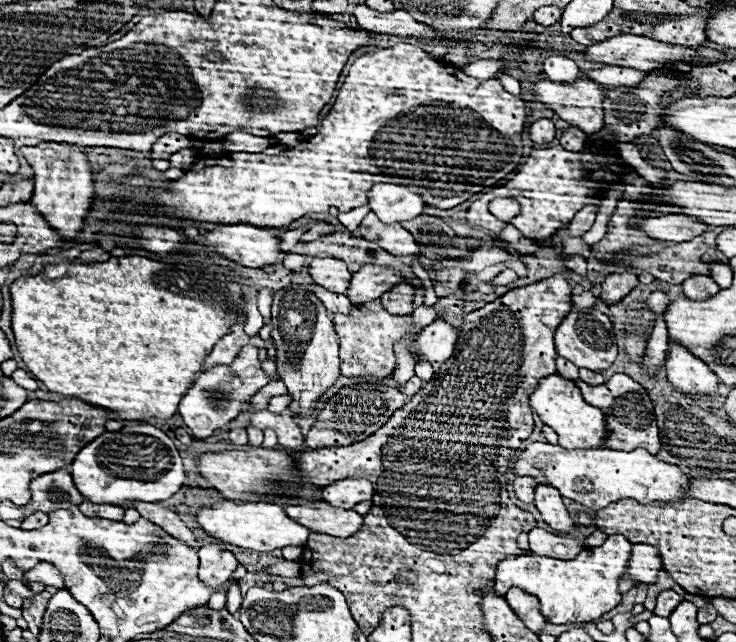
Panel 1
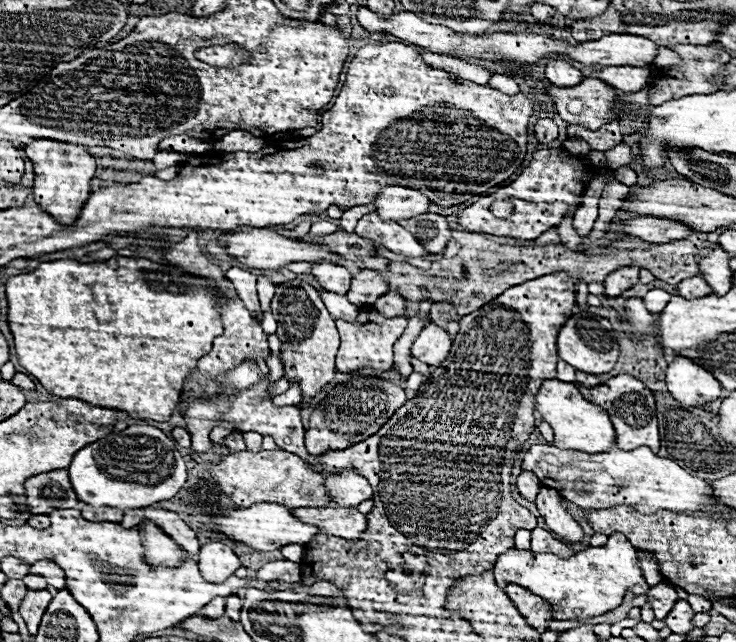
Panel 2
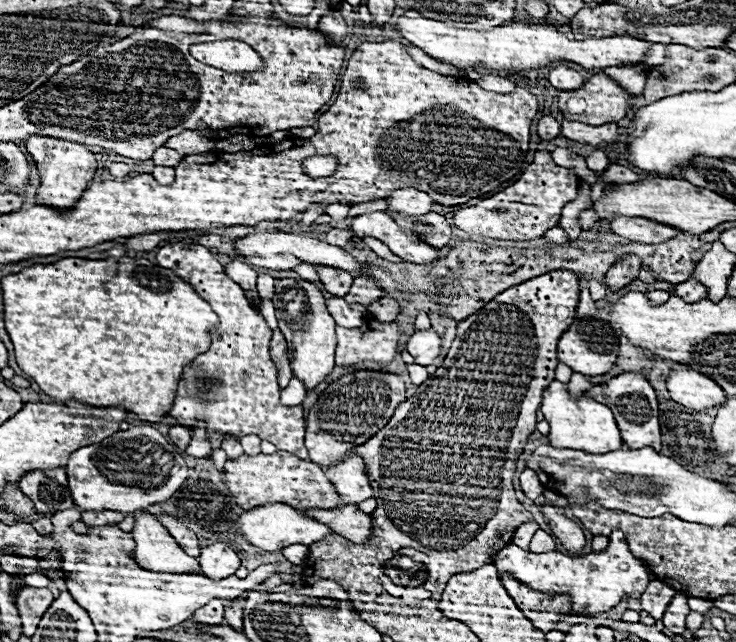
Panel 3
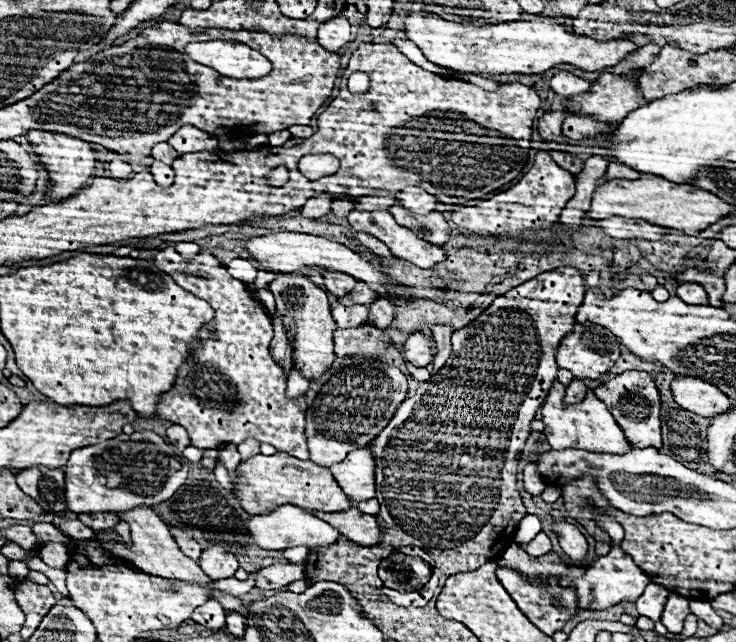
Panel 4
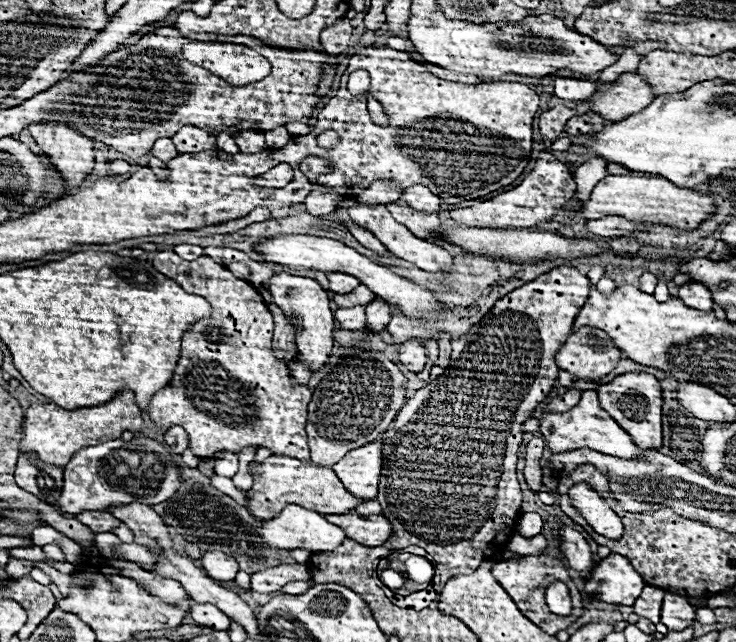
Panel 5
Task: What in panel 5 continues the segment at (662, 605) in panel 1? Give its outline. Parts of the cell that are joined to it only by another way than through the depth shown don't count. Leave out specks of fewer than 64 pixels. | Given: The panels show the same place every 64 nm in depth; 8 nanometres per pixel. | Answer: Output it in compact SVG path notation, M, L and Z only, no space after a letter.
M646 586L642 590L642 594L638 596L638 600L634 602L634 612L638 616L644 616L644 618L652 620L654 624L658 624L660 622L660 610L662 610L664 594L666 594L666 590L662 590L662 588Z

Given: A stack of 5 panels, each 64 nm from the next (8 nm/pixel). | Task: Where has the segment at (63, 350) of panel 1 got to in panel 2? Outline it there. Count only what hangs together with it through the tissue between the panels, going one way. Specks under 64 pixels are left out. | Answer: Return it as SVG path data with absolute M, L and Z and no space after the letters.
M114 256L106 262L88 262L88 264L80 264L76 260L42 262L36 270L10 278L6 282L6 296L8 296L8 324L14 336L16 354L20 358L20 364L28 370L28 374L36 376L36 380L50 394L56 394L60 398L78 398L92 406L122 410L130 414L130 418L150 418L156 422L168 422L174 410L178 408L184 380L194 370L194 364L198 364L198 360L206 352L210 352L212 340L224 332L222 316L218 312L218 296L214 296L214 292L206 288L206 280L200 280L198 276L190 276L188 272L182 272L180 268L174 268L168 264L156 264L146 258Z

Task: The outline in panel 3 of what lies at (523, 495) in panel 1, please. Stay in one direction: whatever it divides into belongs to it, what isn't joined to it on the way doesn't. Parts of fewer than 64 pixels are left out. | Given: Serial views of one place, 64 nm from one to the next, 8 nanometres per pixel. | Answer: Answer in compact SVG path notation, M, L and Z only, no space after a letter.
M526 468L526 470L520 474L520 488L522 488L522 492L524 492L530 500L536 500L536 498L544 492L542 482L538 480L536 472L530 470L530 468Z

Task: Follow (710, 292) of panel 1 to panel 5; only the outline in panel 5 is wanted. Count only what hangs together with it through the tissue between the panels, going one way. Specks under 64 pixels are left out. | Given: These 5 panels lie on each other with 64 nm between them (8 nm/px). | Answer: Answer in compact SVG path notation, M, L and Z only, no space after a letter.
M684 284L678 288L678 298L690 306L690 308L698 308L698 310L712 310L712 296L710 290L704 284Z

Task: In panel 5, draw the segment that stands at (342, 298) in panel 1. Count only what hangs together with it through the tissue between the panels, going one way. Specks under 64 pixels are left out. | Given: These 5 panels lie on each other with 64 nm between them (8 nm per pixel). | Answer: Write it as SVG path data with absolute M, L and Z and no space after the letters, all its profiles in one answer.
M352 306L352 308L338 308L334 312L334 318L344 330L362 330L366 328L366 316L364 306Z

